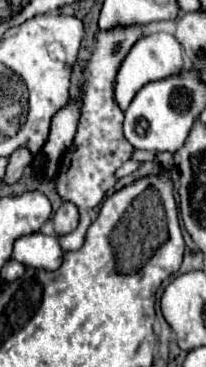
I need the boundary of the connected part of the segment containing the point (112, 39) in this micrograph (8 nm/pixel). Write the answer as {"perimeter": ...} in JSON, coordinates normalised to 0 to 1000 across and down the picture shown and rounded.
{"perimeter":[[[675,68],[558,74],[539,84],[471,84],[461,95],[461,134],[442,150],[422,210],[393,237],[403,292],[393,292],[383,351],[354,379],[354,395],[306,422],[286,471],[267,482],[286,531],[316,548],[364,553],[393,580],[374,624],[345,629],[325,646],[286,646],[306,684],[374,684],[374,673],[393,673],[393,662],[413,657],[413,629],[442,608],[422,569],[451,569],[500,548],[510,526],[568,499],[558,460],[578,460],[646,422],[646,395],[597,373],[597,357],[587,357],[597,308],[549,281],[549,204],[568,204],[568,183],[587,177],[587,161],[607,161],[607,150],[626,144],[626,128],[646,128],[646,117],[675,101],[694,101]]]}

